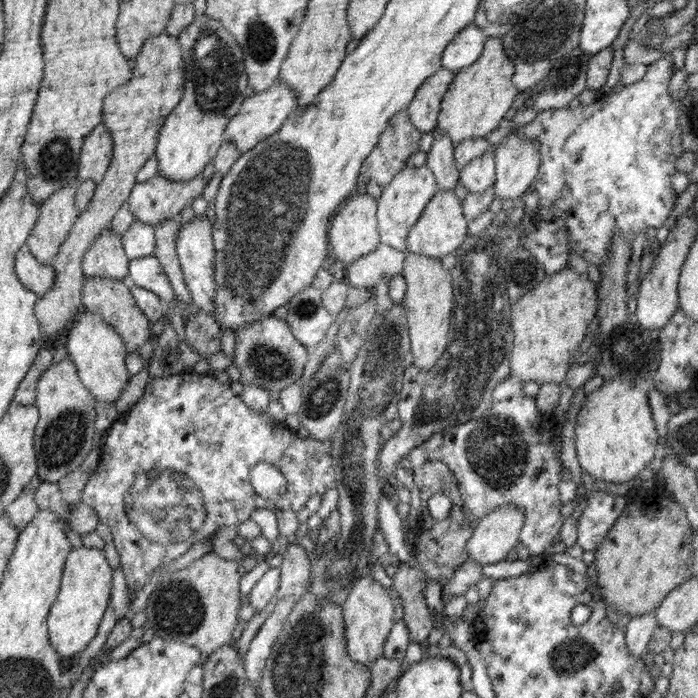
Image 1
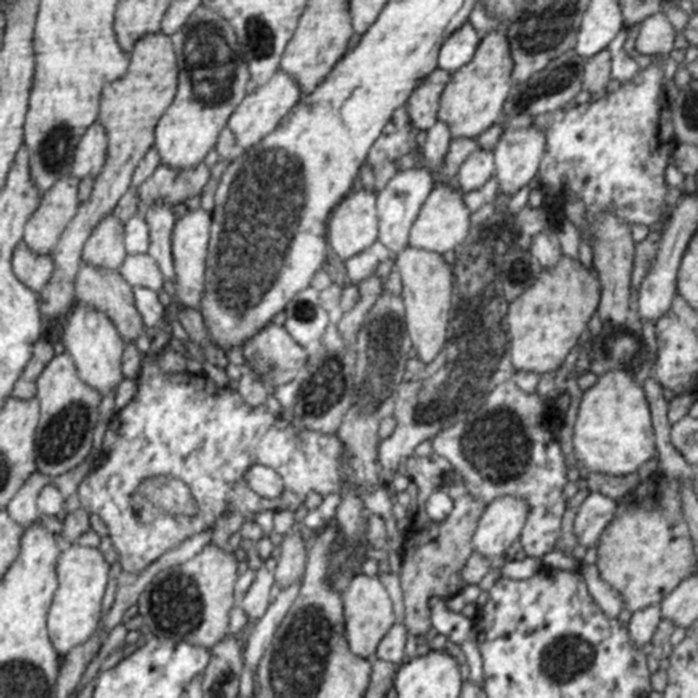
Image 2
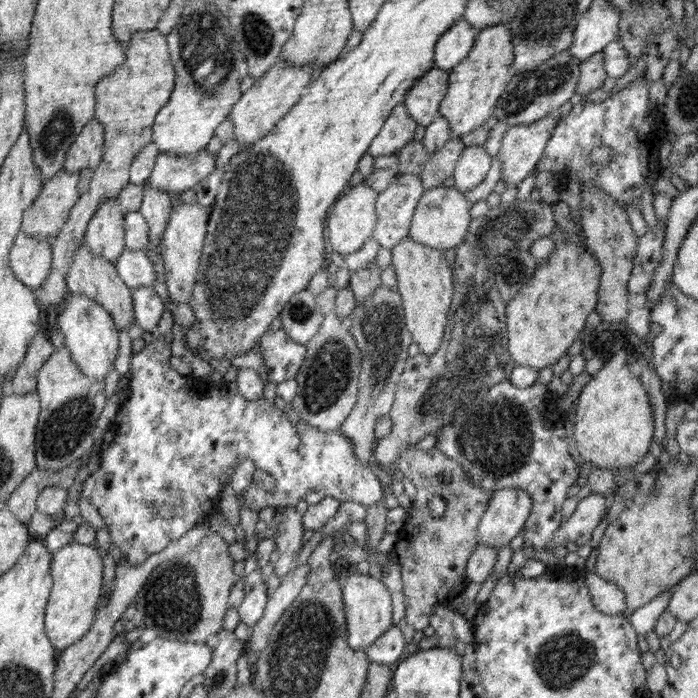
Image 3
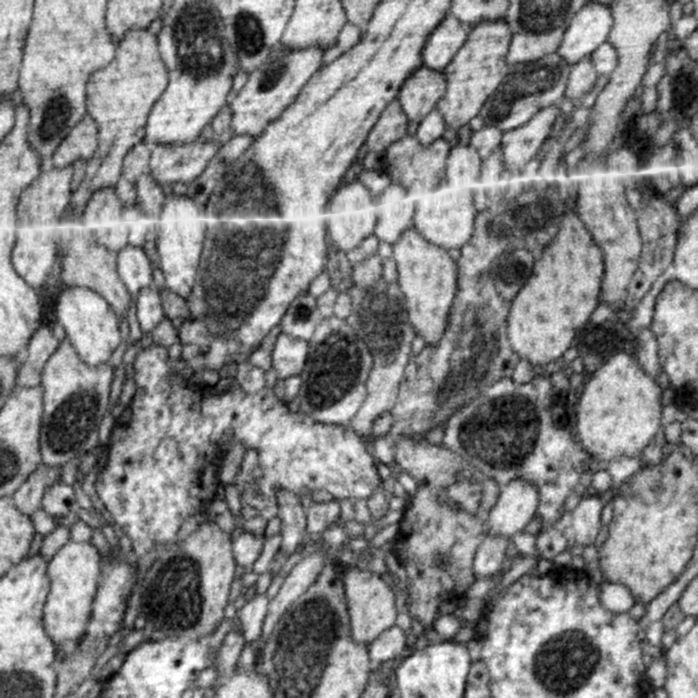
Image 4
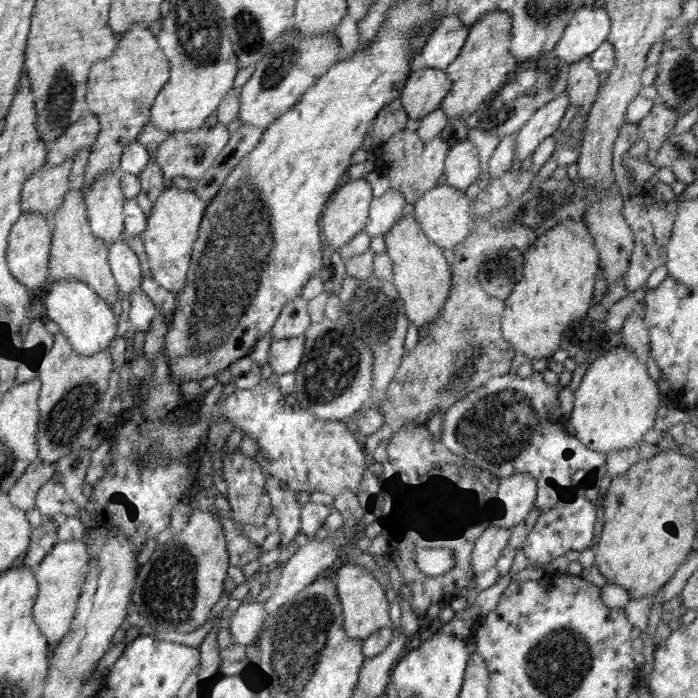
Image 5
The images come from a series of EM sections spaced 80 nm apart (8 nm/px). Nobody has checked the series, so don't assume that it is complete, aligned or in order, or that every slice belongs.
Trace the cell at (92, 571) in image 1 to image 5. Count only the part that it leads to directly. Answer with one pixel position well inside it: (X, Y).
(60, 579)

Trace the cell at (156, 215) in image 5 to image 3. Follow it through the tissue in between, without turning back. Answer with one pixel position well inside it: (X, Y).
(183, 242)

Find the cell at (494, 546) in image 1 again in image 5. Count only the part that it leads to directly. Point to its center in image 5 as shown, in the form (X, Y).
(517, 493)

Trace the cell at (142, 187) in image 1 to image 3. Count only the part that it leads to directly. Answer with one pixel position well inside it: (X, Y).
(172, 174)

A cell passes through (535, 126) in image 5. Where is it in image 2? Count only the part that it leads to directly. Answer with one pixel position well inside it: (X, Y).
(518, 153)

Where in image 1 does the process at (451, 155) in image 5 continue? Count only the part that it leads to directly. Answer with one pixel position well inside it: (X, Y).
(478, 176)

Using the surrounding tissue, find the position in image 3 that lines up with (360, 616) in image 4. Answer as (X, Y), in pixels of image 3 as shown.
(356, 616)

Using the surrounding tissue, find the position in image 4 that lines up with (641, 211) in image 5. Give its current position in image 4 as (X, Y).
(645, 211)

